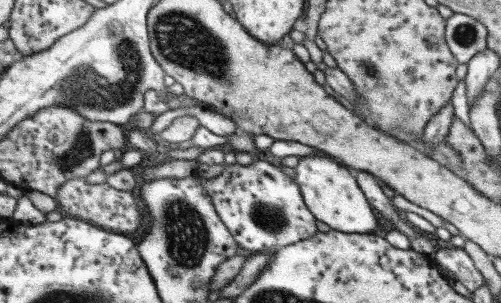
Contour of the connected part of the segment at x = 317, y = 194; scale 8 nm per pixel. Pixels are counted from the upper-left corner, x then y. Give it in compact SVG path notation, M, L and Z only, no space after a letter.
M309 155L299 158L296 181L302 188L303 198L315 216L331 229L344 233L371 233L377 226L377 218L362 190L357 188L357 178L353 178L345 165L330 155Z

